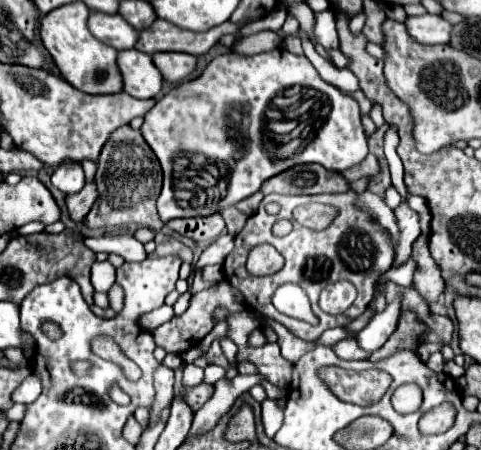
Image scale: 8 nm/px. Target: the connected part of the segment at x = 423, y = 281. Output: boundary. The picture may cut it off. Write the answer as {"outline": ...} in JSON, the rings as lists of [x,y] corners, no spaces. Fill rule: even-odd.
{"outline":[[[420,235],[412,245],[412,259],[416,261],[414,269],[414,285],[416,291],[430,303],[436,301],[444,291],[444,279],[440,275],[440,267],[432,259],[428,251],[428,235]]]}

